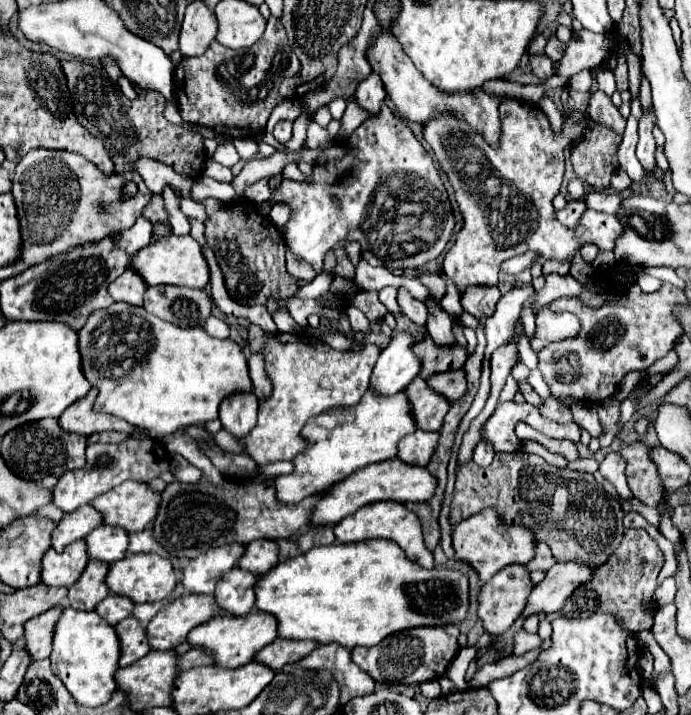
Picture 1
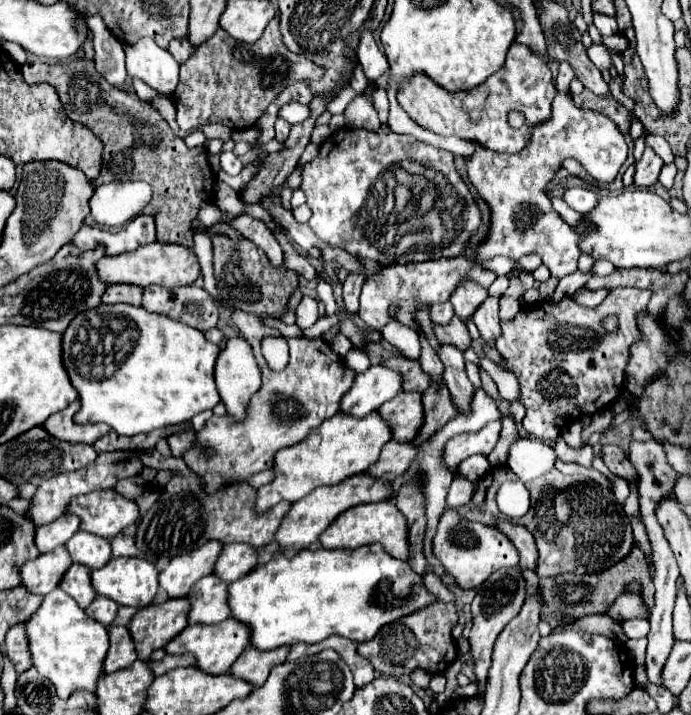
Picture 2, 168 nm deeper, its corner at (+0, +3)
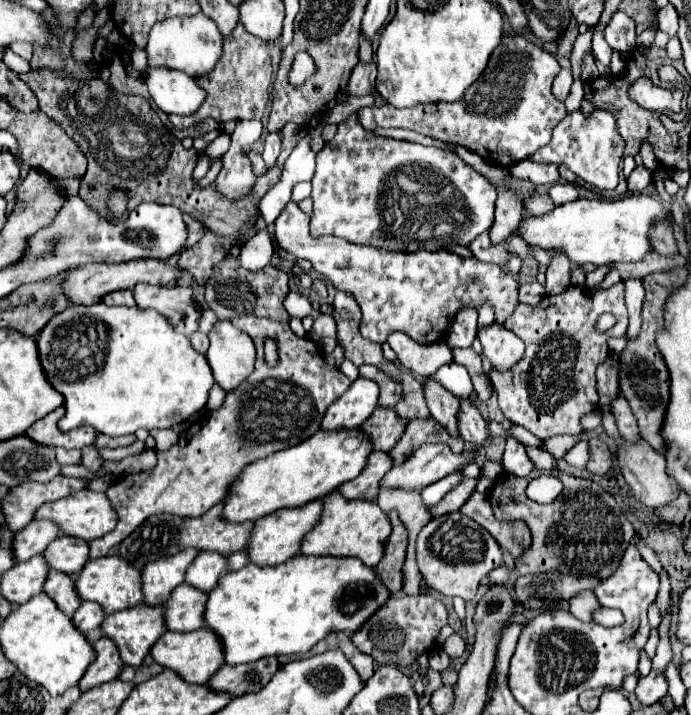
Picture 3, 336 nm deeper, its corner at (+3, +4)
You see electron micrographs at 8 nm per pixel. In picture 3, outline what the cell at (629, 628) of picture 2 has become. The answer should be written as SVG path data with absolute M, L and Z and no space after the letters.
M599 608L593 612L593 620L597 624L603 626L617 626L623 622L623 614L619 610L611 610L611 608Z

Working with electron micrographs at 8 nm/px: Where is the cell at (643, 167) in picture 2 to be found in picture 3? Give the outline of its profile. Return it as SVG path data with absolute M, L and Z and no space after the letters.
M639 166L631 172L631 176L627 178L627 184L629 184L629 192L641 192L651 184L651 172L645 166Z

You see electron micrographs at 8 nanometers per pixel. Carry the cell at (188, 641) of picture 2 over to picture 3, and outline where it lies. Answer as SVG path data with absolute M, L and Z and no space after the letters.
M199 628L199 630L187 632L187 634L165 632L151 646L151 656L157 664L177 672L189 684L205 684L223 664L223 648L221 648L217 636L211 634L211 630L207 630L207 628Z

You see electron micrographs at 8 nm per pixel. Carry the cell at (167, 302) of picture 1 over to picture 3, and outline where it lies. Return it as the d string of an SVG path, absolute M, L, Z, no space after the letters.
M137 284L133 288L133 298L139 308L153 308L165 316L175 332L191 336L199 328L201 310L191 300L191 288Z

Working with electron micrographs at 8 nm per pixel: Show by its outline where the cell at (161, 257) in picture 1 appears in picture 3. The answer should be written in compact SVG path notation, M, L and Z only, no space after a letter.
M131 260L123 264L85 264L65 274L63 294L67 296L67 300L71 300L71 304L91 306L91 304L101 302L101 298L109 292L133 288L139 282L169 286L169 284L175 284L179 276L181 276L181 268L169 268L165 260Z

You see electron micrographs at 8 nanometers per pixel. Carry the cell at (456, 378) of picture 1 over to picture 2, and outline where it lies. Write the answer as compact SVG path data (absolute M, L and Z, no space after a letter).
M442 387L440 391L426 389L426 393L422 395L422 403L424 403L426 419L418 437L414 439L418 445L426 441L430 435L434 435L438 429L442 429L458 413L454 405L450 405L450 393L446 393L446 387Z

